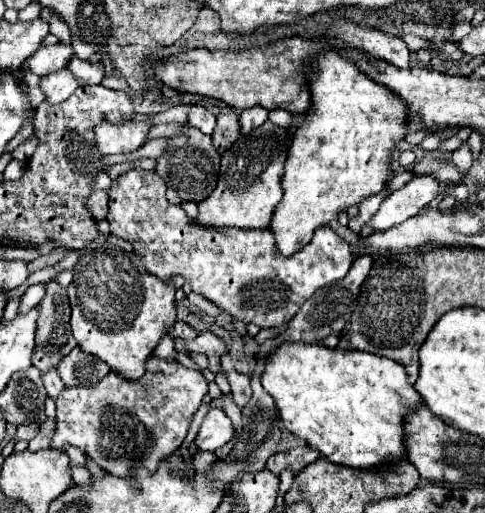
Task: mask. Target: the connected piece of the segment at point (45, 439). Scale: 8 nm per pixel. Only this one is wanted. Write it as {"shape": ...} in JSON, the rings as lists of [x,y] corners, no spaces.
{"shape":[[[46,420],[46,422],[40,426],[38,436],[28,442],[28,450],[48,448],[48,446],[50,446],[50,440],[52,440],[52,434],[54,434],[54,420]]]}

